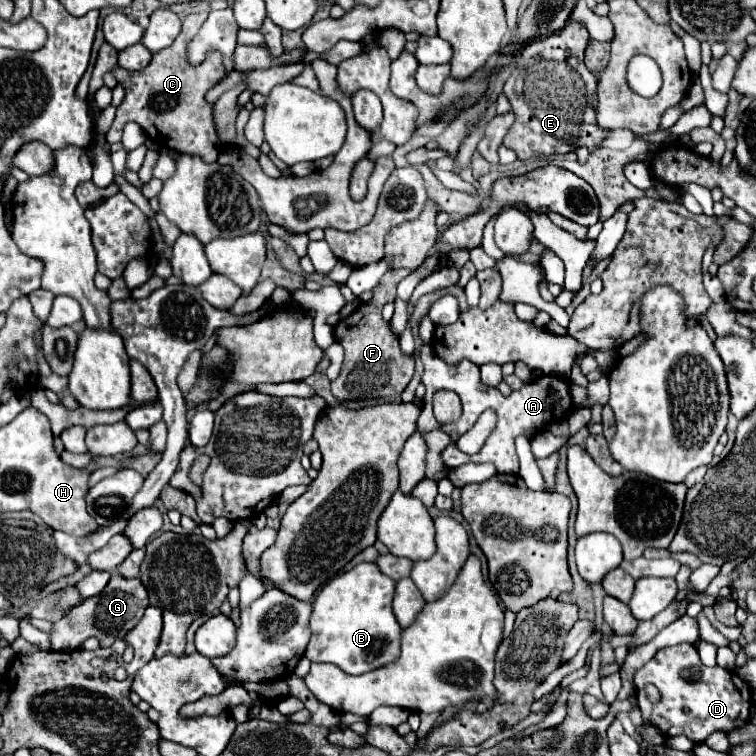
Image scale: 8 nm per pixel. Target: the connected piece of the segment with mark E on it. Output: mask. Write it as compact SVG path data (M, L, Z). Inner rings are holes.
M573 21L561 35L531 43L523 49L521 61L503 87L503 95L509 99L515 115L515 123L509 127L503 145L513 149L519 159L569 153L579 145L595 147L609 133L599 129L593 121L597 107L597 79L583 63L587 43L587 27ZM587 119L591 119L591 123L587 123Z

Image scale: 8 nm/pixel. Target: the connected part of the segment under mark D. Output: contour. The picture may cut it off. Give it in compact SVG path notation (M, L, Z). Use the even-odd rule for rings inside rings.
M681 643L657 651L657 655L649 663L635 671L633 681L645 721L659 727L661 733L667 737L687 735L693 743L703 743L715 731L729 733L749 721L753 705L749 691L751 687L747 687L747 683L743 683L743 679L739 679L733 671L721 667L703 665L701 673L701 661L695 645L691 643ZM647 683L653 683L661 691L661 703L657 707L651 707L651 701L645 697Z

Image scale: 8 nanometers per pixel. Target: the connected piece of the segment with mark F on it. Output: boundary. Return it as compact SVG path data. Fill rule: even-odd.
M395 269L387 271L377 287L373 289L373 299L369 303L361 303L349 317L339 319L333 327L333 335L337 343L345 349L345 359L341 373L335 381L331 381L331 391L339 401L359 399L359 397L391 397L401 395L403 389L409 385L415 369L415 361L409 355L401 353L399 337L393 333L389 321L381 317L381 309L387 301L395 301L395 287L397 283L407 277L409 269ZM393 391L393 393L389 393Z

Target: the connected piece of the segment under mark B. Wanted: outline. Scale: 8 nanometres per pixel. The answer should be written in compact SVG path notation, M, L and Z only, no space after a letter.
M359 563L328 581L313 601L311 641L305 657L311 663L333 663L351 675L391 663L399 657L401 645L401 625L391 609L393 591L395 581L383 575L375 563Z

